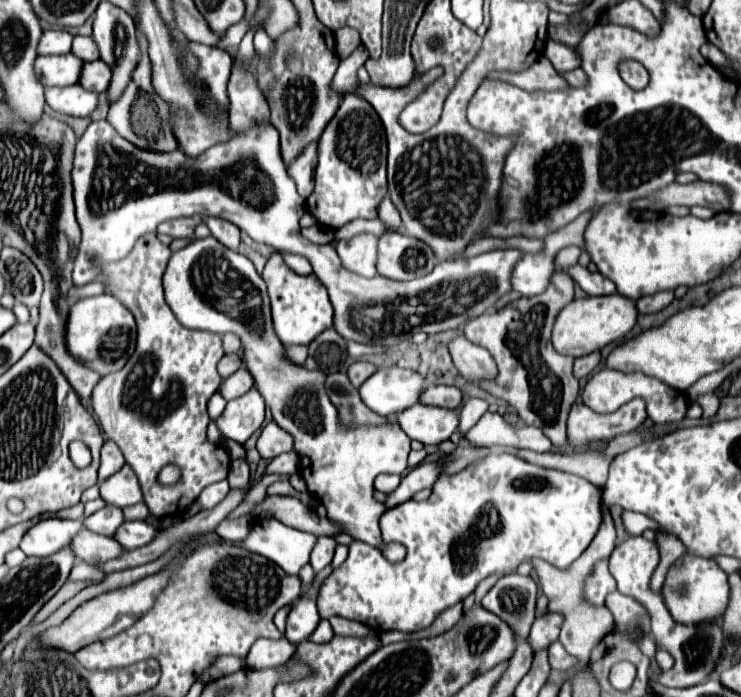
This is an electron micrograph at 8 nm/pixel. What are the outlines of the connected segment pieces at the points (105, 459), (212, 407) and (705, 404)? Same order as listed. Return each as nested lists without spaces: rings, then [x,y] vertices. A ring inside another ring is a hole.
[[[106,441],[104,449],[102,449],[102,463],[100,463],[100,471],[98,471],[98,483],[104,483],[108,477],[118,473],[122,467],[124,467],[124,457],[122,457],[120,449],[112,441]]]
[[[216,391],[216,393],[212,395],[212,399],[208,401],[208,413],[210,413],[210,419],[216,419],[216,417],[224,411],[224,407],[226,407],[226,399],[222,397],[220,391]]]
[[[713,392],[706,393],[706,395],[700,395],[696,401],[698,401],[698,403],[702,405],[702,409],[704,409],[704,415],[702,415],[704,419],[712,419],[712,417],[718,413],[720,398]]]

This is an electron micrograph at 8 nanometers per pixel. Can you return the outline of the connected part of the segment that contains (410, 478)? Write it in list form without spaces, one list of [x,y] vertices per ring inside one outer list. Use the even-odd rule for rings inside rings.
[[[448,455],[440,457],[440,459],[434,461],[434,463],[422,463],[422,465],[414,467],[414,469],[412,469],[404,479],[402,479],[402,485],[400,485],[396,491],[388,493],[384,505],[386,505],[386,507],[396,507],[396,505],[400,505],[400,503],[412,499],[414,493],[418,493],[420,489],[432,487],[434,481],[438,479],[438,477],[436,477],[438,463],[442,463],[444,459],[448,459]]]

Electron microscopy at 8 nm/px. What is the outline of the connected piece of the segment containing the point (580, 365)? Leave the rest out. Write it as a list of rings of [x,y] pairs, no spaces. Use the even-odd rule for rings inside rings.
[[[590,353],[590,357],[578,357],[574,361],[574,377],[576,379],[582,379],[586,377],[600,361],[600,353]]]

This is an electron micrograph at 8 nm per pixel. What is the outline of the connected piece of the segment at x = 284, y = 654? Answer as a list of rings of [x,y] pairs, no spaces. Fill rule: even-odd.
[[[258,639],[246,657],[246,667],[256,671],[274,669],[288,663],[294,651],[296,651],[296,645],[292,645],[288,639],[280,639],[280,641]]]

